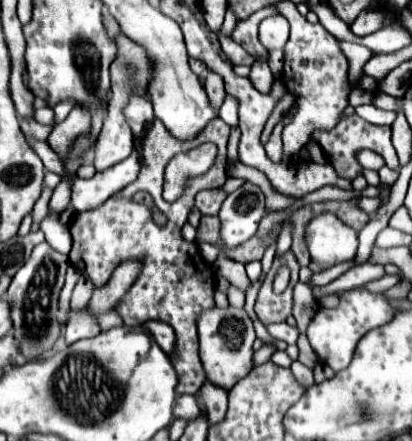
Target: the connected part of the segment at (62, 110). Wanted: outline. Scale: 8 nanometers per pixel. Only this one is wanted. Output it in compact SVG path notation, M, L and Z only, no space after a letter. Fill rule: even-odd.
M64 99L62 103L58 103L58 105L54 107L54 113L56 113L56 123L64 121L64 119L66 119L66 115L72 111L72 107L74 107L74 99Z

